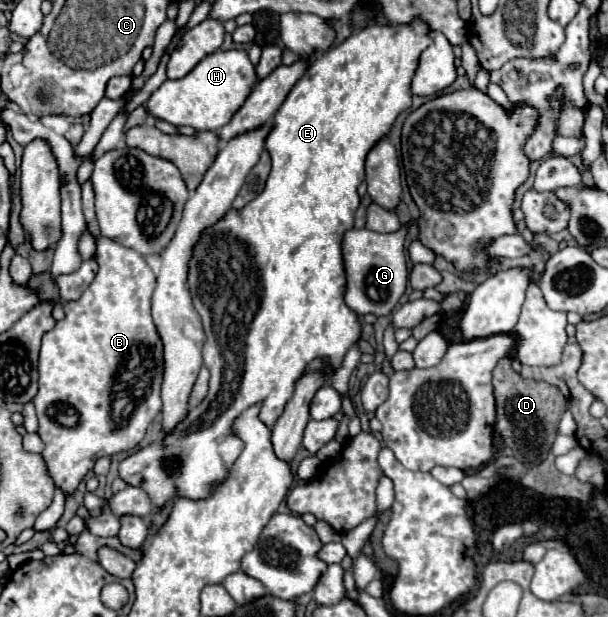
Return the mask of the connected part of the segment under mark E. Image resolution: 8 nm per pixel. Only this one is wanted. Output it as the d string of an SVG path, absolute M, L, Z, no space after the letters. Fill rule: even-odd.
M418 21L414 25L394 27L368 25L356 35L352 33L342 45L322 53L292 87L274 115L272 129L266 135L272 171L262 195L238 211L230 209L222 221L202 233L200 243L194 247L188 289L206 331L202 359L210 371L208 395L170 433L132 453L118 467L120 479L144 489L156 509L182 497L192 501L208 499L212 489L228 477L242 451L242 441L232 431L234 419L258 403L262 423L272 427L294 395L294 385L306 367L314 359L322 359L326 361L326 373L332 375L342 367L348 349L360 339L360 319L344 301L346 271L340 249L342 237L346 229L354 227L354 213L360 205L356 189L364 181L362 161L366 161L366 149L382 133L388 135L394 119L412 105L410 81L420 53L430 45L428 31ZM168 459L178 461L174 465L178 471L176 477L164 465Z

